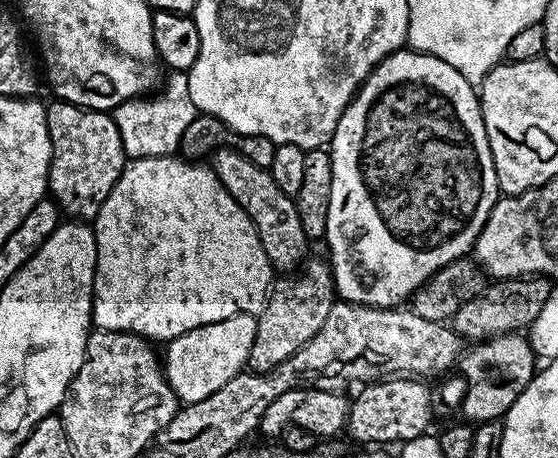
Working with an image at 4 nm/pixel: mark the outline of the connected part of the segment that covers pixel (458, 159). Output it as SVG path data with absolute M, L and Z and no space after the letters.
M410 47L390 53L369 74L347 110L341 115L335 134L329 142L329 152L333 159L333 191L329 195L329 223L325 246L327 245L328 251L331 252L329 264L331 275L335 278L336 294L353 305L368 305L373 309L394 309L402 306L415 296L420 287L426 285L433 274L441 272L447 265L459 263L466 253L468 256L474 250L475 241L481 235L496 201L501 196L476 86L467 82L465 75L461 75L457 67L449 67L445 59L437 59L433 55L420 53Z

